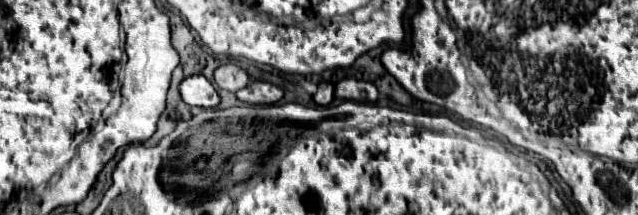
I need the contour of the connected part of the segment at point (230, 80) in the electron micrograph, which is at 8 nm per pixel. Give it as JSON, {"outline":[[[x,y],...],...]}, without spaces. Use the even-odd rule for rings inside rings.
{"outline":[[[223,64],[215,70],[215,84],[223,90],[229,92],[237,92],[241,88],[245,88],[249,82],[249,74],[247,70],[243,70],[237,64]]]}

